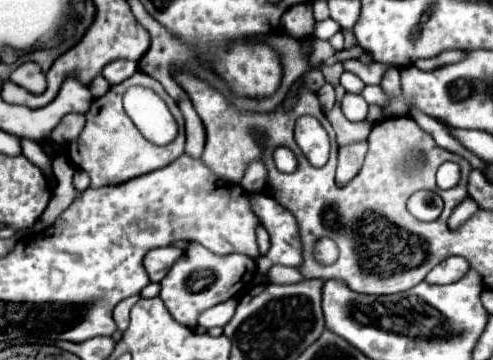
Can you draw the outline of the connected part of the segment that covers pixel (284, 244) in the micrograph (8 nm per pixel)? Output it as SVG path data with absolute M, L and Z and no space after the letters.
M252 193L250 201L253 212L258 215L266 231L270 233L270 251L256 259L258 271L268 273L272 265L300 265L302 247L298 239L298 225L292 213L282 207L274 198L264 193Z

